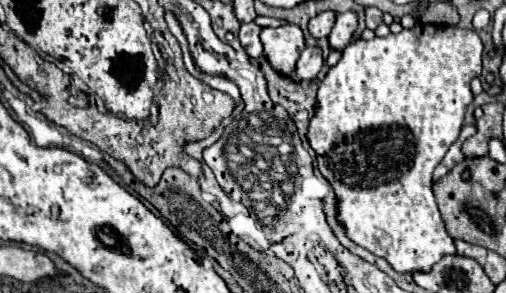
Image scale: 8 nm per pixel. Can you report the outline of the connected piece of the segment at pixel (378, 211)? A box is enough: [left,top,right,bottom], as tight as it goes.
[308,24,482,272]

